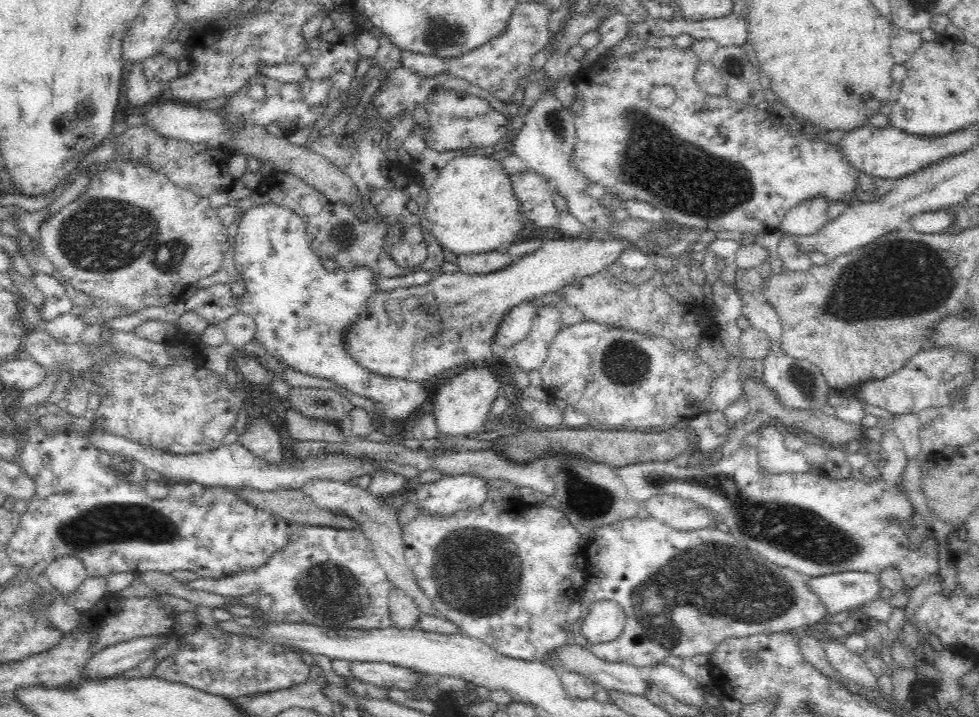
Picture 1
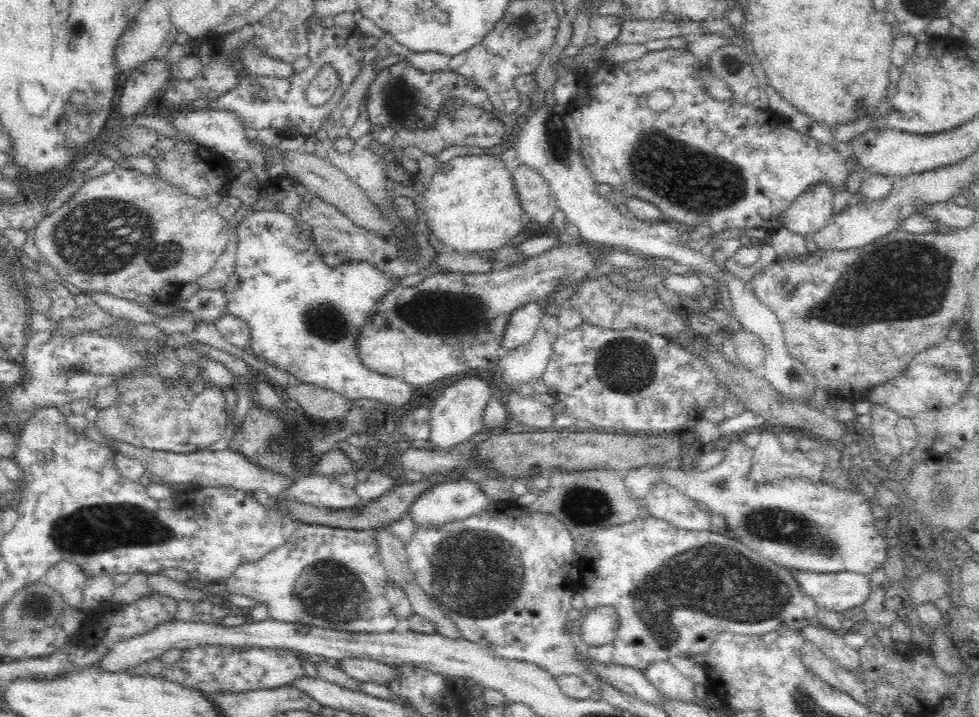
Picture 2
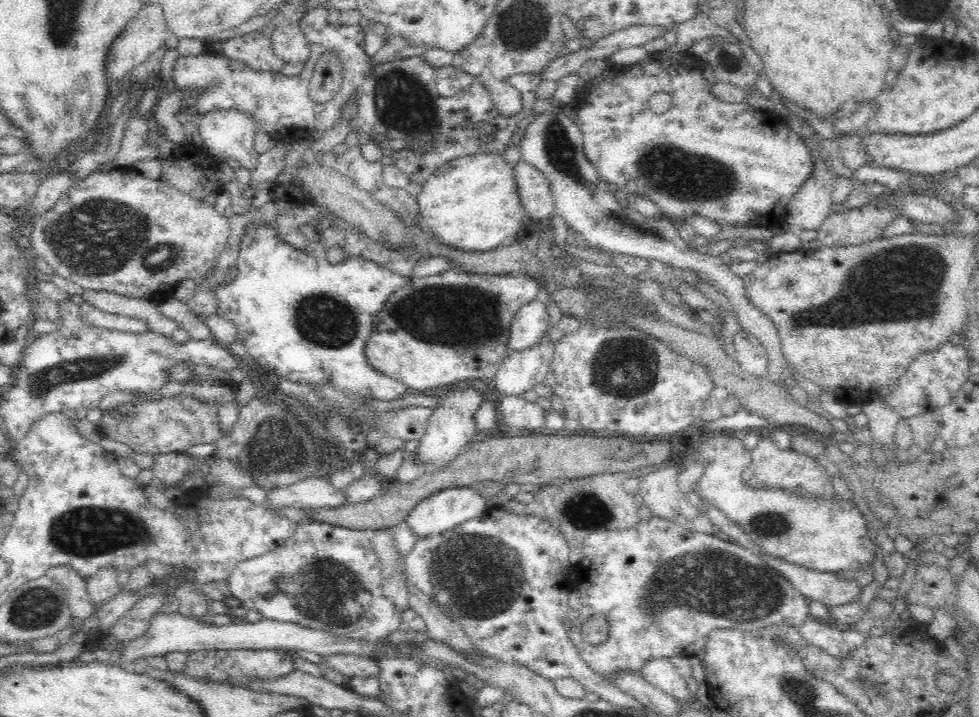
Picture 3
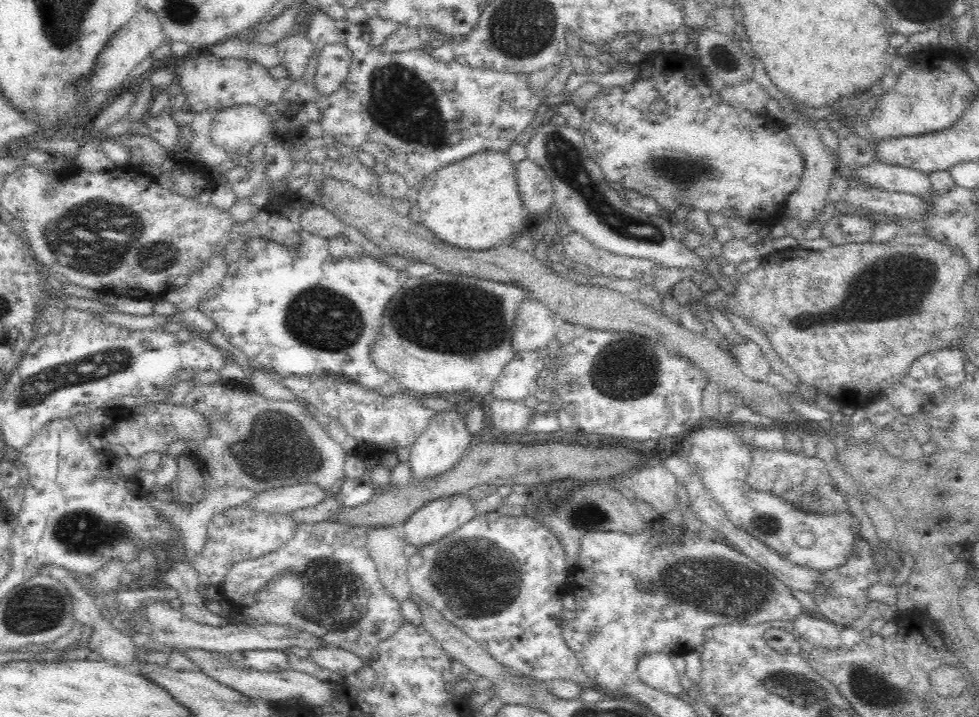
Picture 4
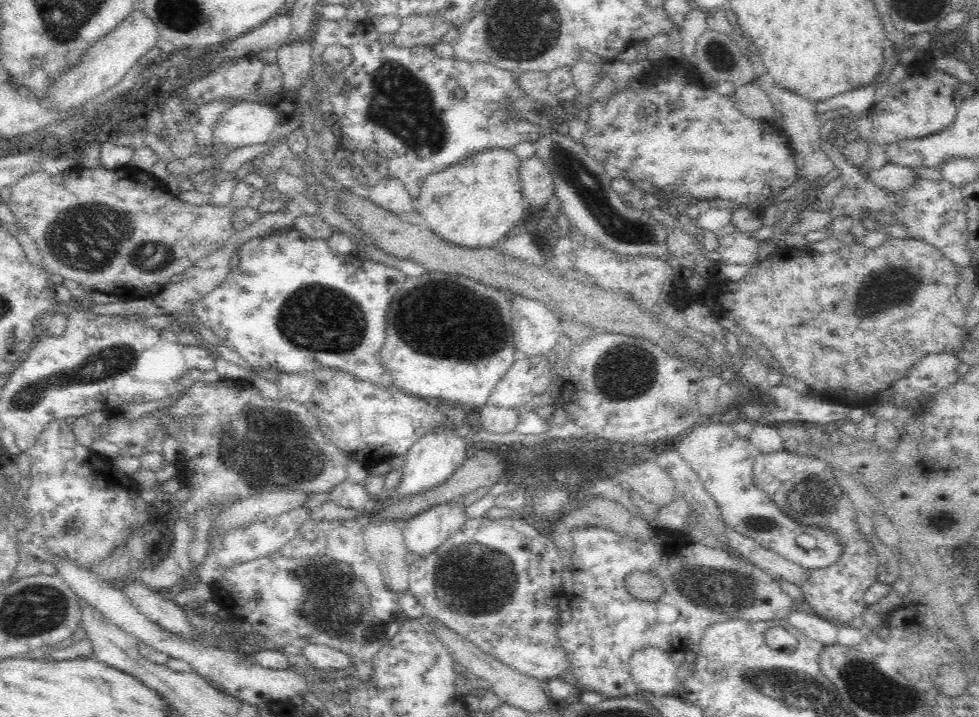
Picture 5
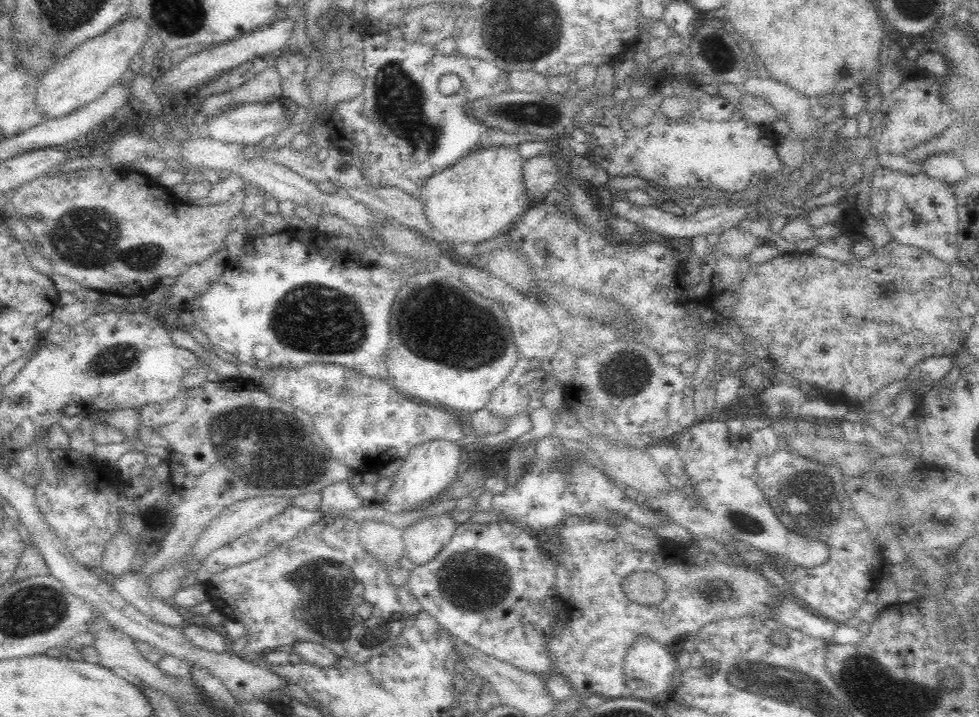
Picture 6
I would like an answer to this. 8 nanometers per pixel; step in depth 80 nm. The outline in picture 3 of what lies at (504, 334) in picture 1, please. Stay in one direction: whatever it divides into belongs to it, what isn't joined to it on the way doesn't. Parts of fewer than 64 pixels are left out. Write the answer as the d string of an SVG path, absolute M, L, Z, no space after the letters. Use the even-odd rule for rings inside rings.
M543 297L536 298L518 309L509 330L508 352L534 348L548 333L548 312Z

